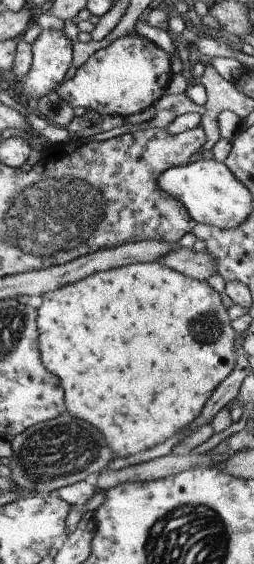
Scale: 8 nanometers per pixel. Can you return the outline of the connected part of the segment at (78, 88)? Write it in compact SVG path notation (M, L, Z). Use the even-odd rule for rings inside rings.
M132 33L113 39L106 47L94 51L55 93L71 109L79 107L104 116L124 118L153 106L164 95L172 74L167 54L153 42Z

